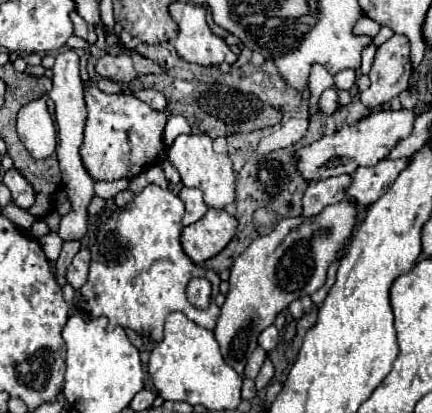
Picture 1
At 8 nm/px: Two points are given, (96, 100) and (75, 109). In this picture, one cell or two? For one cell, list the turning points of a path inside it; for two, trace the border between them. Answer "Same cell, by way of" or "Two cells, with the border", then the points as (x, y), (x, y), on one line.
Two cells, with the border (84, 90), (87, 118), (79, 153), (87, 173), (96, 182)

